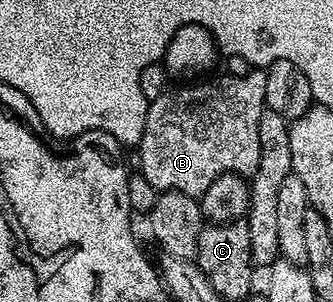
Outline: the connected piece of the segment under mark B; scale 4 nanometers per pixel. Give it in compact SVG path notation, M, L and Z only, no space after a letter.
M248 72L252 73L244 73L241 77L220 77L217 81L208 81L212 79L204 79L199 83L188 83L185 84L188 85L185 89L180 89L177 93L172 93L173 91L165 91L158 99L147 102L146 112L144 114L144 130L142 131L142 139L138 146L138 152L140 152L140 165L138 165L138 171L152 186L154 186L154 188L156 188L157 191L173 189L179 193L185 193L191 197L199 198L206 191L206 187L210 187L210 183L214 183L214 179L218 179L218 175L222 175L223 173L251 175L256 172L258 159L260 158L258 119L262 119L262 115L266 108L264 104L264 100L266 99L266 83L264 82L263 72Z

